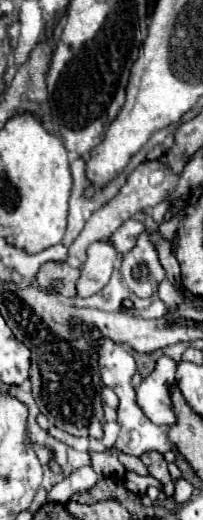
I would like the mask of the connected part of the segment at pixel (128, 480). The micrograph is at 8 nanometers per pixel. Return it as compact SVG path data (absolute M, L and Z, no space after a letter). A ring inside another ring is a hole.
M126 471L126 475L124 475L124 487L128 487L128 491L132 491L132 493L144 493L150 485L154 485L154 487L160 487L162 483L158 481L158 479L154 479L154 477L140 477L140 475L136 475L136 473L132 473L132 471Z

